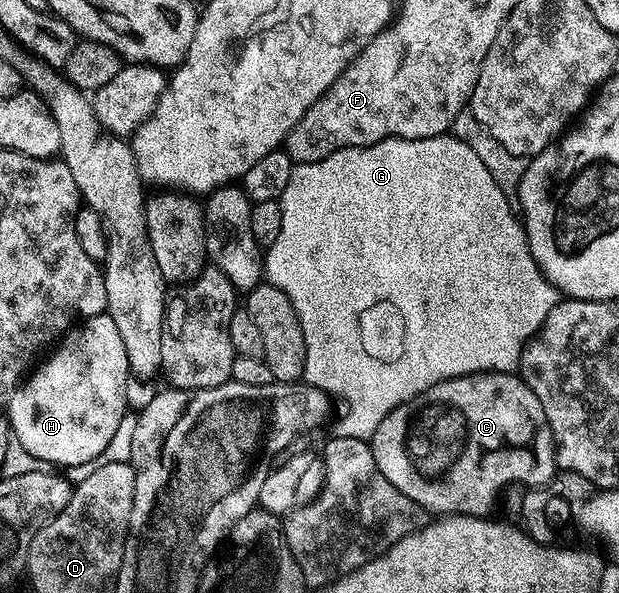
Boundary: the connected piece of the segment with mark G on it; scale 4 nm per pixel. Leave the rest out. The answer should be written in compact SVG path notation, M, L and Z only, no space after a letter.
M452 135L424 139L389 137L375 145L341 149L316 163L295 164L288 187L284 187L278 202L280 235L276 243L265 250L264 277L269 284L280 287L280 291L292 299L292 307L296 307L300 331L304 331L306 354L302 377L305 384L331 398L339 397L347 405L346 412L334 425L333 432L337 436L370 438L391 411L441 381L468 377L471 373L515 372L522 360L523 349L538 336L552 307L556 307L560 300L554 284L540 271L526 238L526 226L508 203L504 191L495 185L492 175L488 175L488 167L484 167L476 151Z

